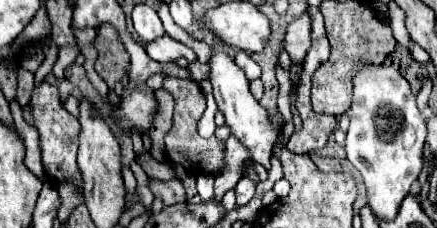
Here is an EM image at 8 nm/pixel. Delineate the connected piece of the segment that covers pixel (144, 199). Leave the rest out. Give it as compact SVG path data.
M136 161L131 162L130 168L133 171L137 180L136 192L138 194L139 202L146 209L151 209L154 201L154 195L149 189L147 174Z

